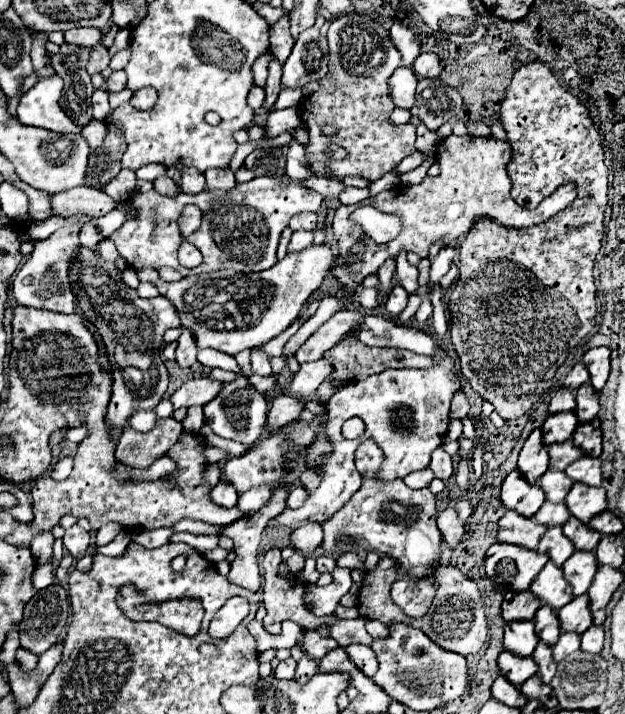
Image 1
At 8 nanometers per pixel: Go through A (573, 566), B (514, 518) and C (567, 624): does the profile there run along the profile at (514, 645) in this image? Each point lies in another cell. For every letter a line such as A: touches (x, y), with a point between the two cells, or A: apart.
A: apart
B: apart
C: apart

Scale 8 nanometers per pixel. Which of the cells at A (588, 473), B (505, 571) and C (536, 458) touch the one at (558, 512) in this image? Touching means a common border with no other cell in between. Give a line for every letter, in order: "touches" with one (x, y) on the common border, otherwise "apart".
A: apart
B: apart
C: apart

